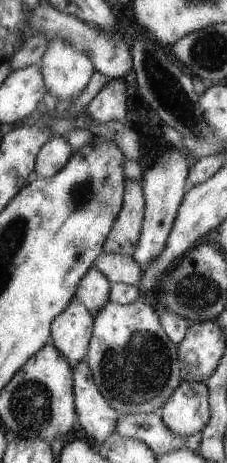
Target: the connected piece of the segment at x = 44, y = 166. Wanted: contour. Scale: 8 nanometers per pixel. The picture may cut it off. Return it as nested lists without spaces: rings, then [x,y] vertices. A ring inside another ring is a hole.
[[[53,135],[37,154],[36,173],[41,178],[48,178],[53,174],[59,173],[69,161],[73,152],[73,149],[65,137]]]

